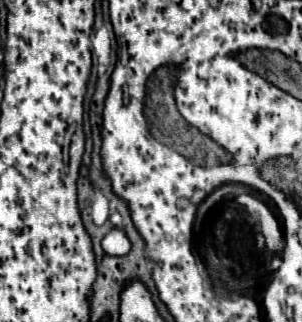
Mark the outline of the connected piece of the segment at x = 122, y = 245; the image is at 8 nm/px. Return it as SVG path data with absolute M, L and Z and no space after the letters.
M113 228L113 230L103 238L101 246L103 246L105 254L109 254L109 256L123 256L123 254L127 254L129 248L131 248L131 244L129 244L127 236L123 234L123 230L117 230L117 228Z

